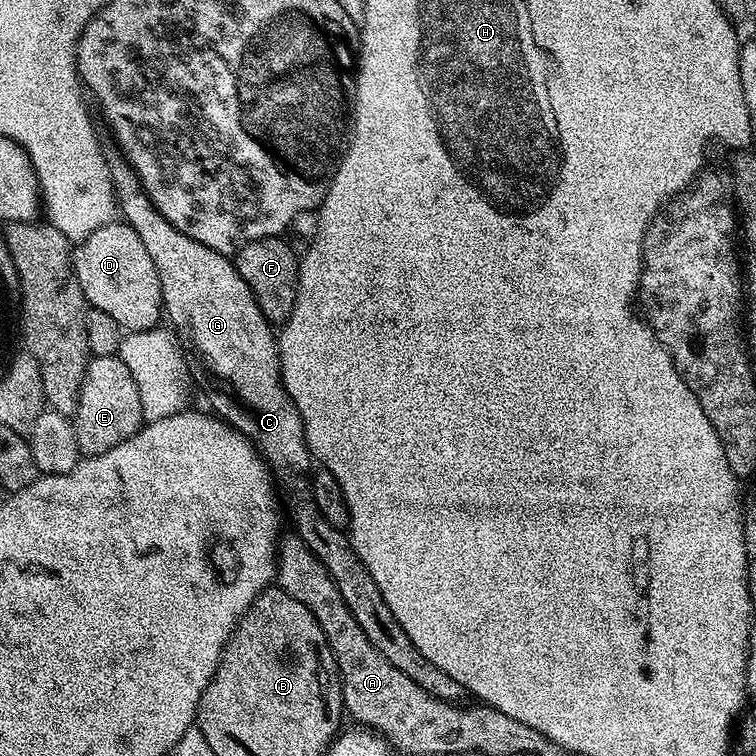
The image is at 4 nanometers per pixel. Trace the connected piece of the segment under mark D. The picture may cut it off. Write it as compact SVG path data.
M113 222L79 241L72 254L72 269L89 305L102 310L102 314L110 314L125 333L145 332L161 323L164 299L158 270L154 270L154 262L146 246L142 246L142 238L134 234L130 225Z

